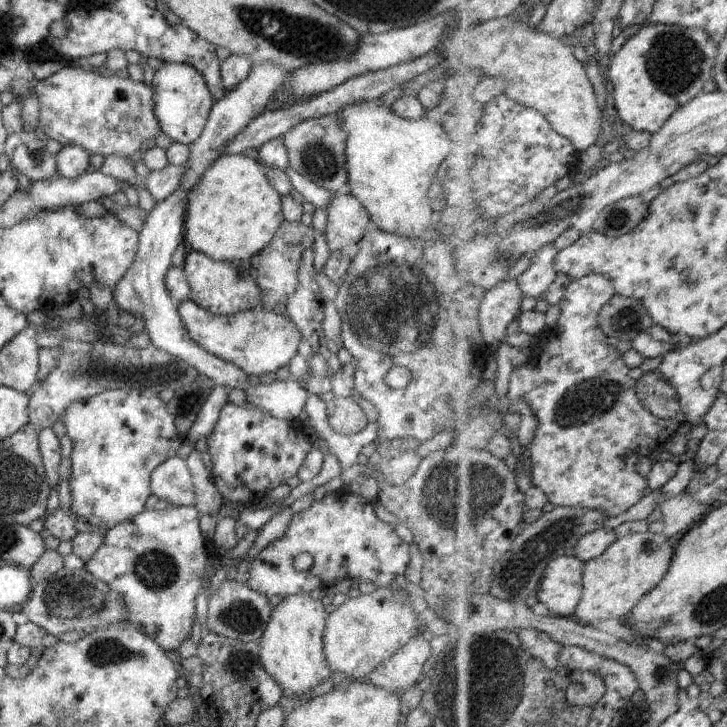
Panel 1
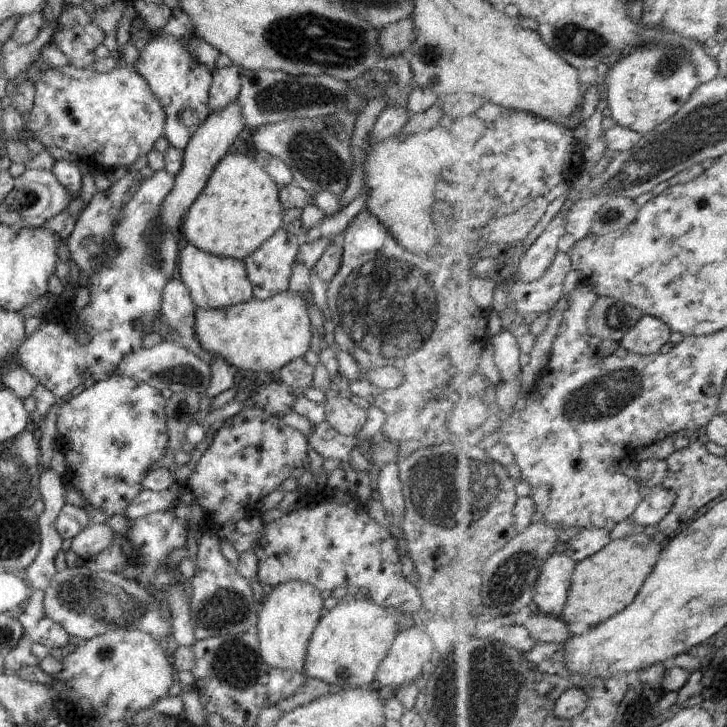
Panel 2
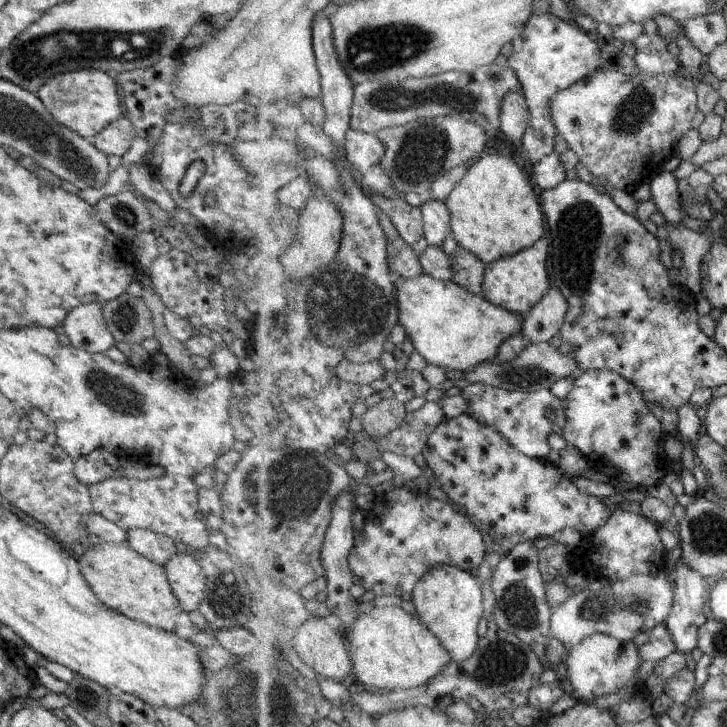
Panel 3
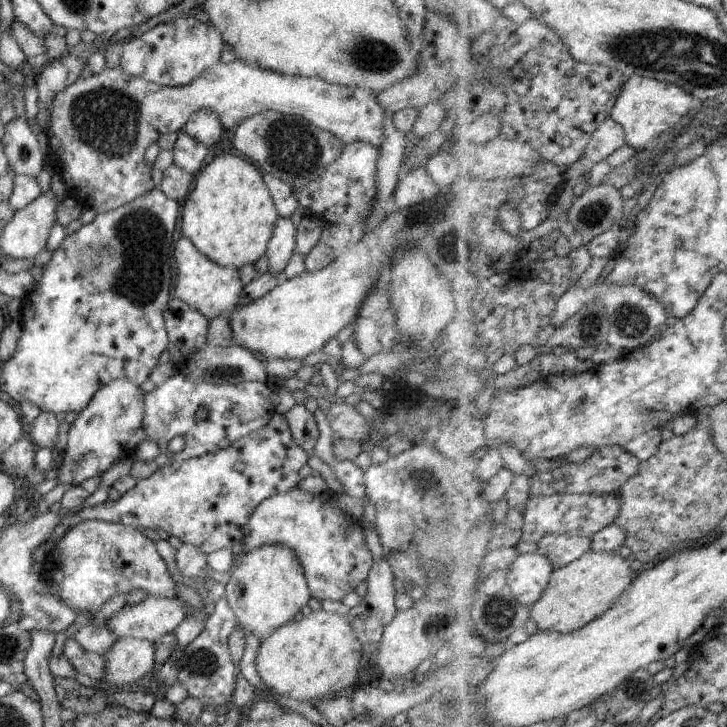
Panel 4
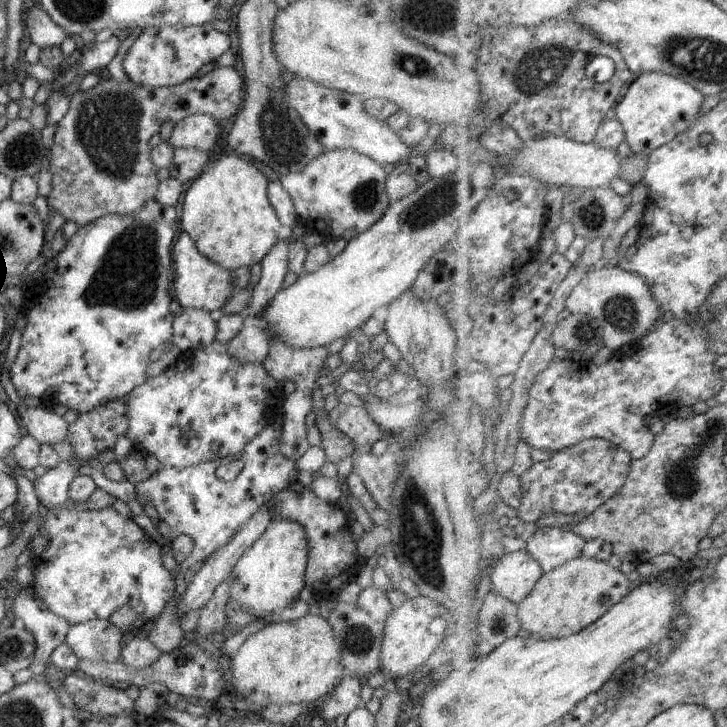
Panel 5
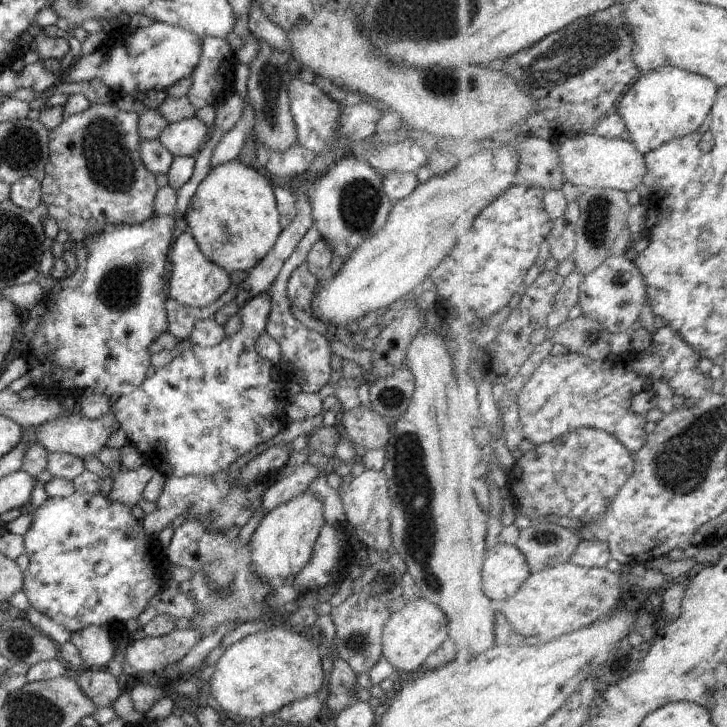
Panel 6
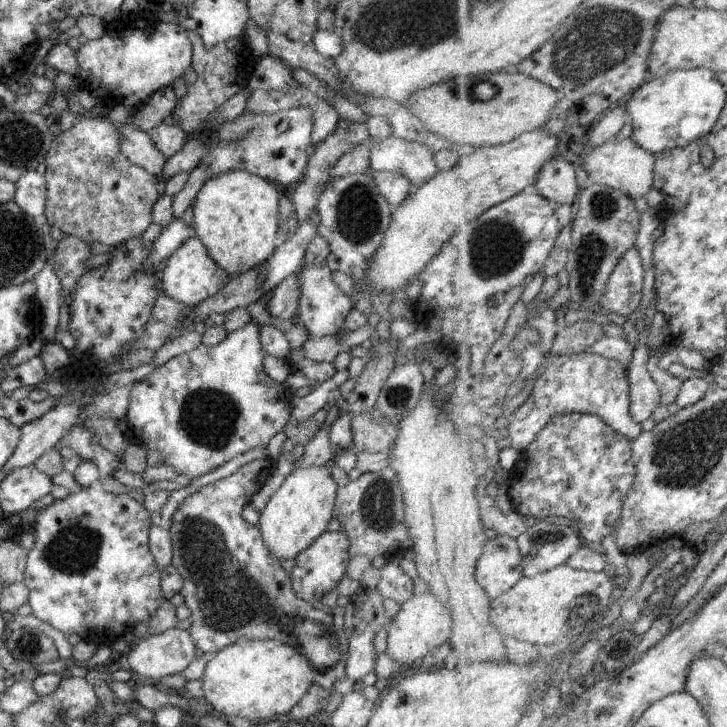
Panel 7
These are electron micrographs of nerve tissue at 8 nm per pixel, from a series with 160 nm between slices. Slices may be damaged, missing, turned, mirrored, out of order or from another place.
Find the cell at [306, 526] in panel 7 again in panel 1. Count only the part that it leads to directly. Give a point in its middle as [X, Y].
[291, 650]

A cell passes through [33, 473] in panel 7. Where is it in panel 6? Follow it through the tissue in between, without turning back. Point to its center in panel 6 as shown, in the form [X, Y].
[9, 493]

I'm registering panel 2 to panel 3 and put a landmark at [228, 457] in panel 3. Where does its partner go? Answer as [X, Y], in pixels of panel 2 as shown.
[498, 457]

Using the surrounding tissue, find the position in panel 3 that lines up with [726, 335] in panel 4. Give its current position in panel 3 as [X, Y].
[0, 335]

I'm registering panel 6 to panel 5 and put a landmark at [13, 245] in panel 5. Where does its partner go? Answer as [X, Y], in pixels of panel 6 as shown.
[13, 245]

